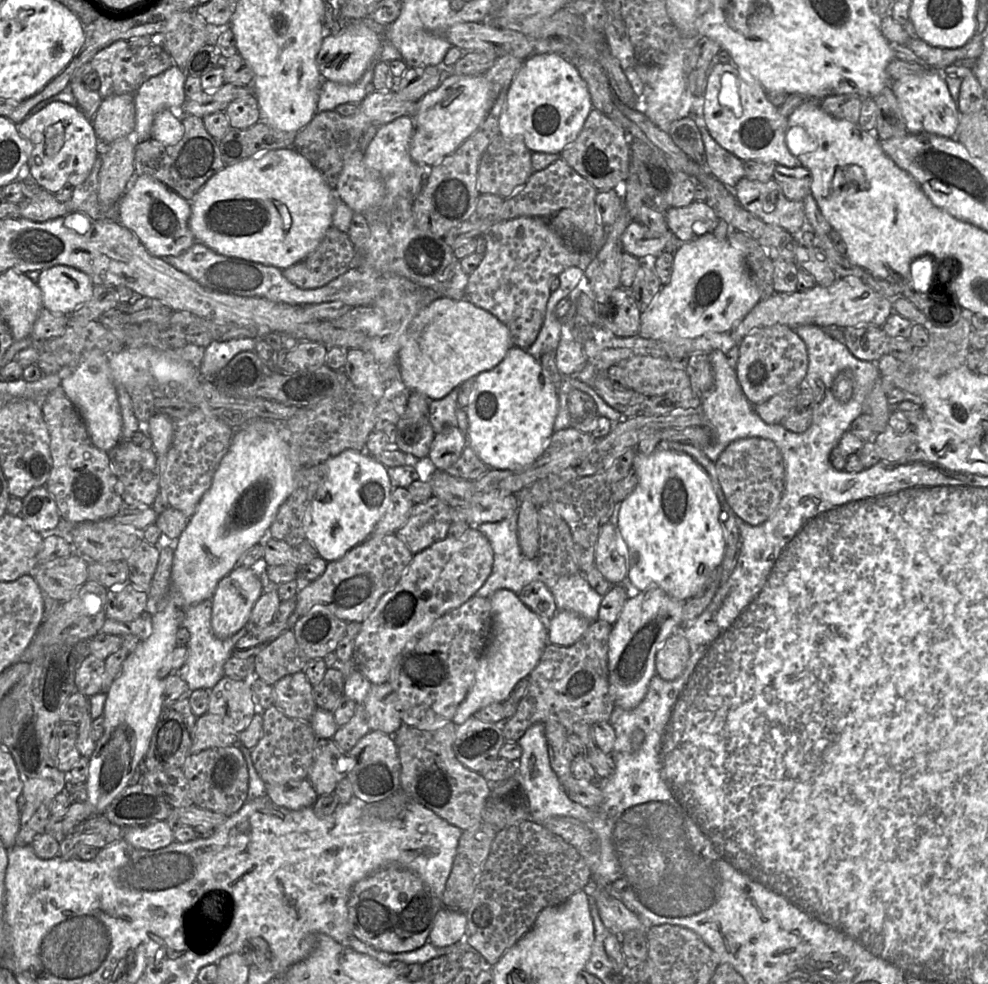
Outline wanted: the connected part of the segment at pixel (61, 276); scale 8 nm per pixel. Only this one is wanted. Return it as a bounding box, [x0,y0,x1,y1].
[37,265,94,316]

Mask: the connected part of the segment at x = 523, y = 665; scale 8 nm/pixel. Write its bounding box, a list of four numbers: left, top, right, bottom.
[452,589,547,725]

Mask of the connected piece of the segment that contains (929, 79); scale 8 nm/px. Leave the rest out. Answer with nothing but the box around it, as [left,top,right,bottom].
[889,68,960,138]

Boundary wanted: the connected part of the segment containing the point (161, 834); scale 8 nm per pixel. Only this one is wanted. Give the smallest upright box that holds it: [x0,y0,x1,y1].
[122,820,175,850]

